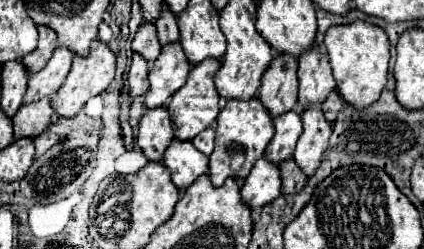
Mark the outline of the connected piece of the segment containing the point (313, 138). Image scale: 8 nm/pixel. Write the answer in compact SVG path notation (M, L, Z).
M321 105L303 109L301 119L303 119L303 133L297 141L293 157L309 177L321 163L321 155L331 137L331 123L325 119Z

